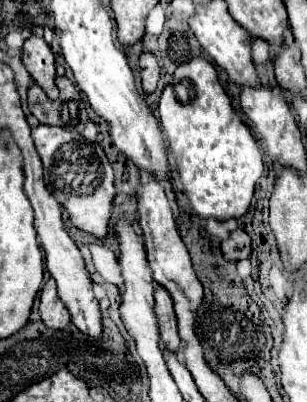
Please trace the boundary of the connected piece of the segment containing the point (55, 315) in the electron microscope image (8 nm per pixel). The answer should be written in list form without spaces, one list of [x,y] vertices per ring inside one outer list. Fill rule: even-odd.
[[[47,280],[41,296],[39,296],[39,314],[41,320],[47,328],[51,330],[63,330],[69,326],[71,316],[67,312],[67,308],[63,306],[63,302],[57,296],[57,288],[55,288],[55,280]]]

